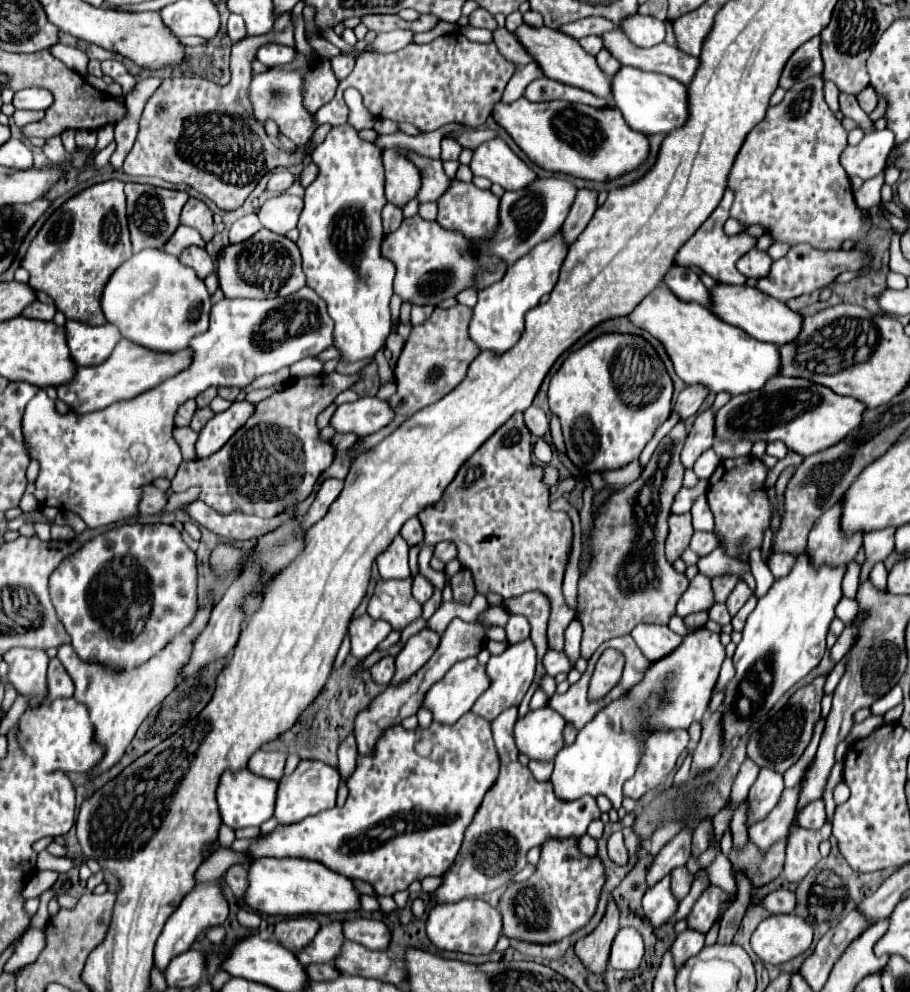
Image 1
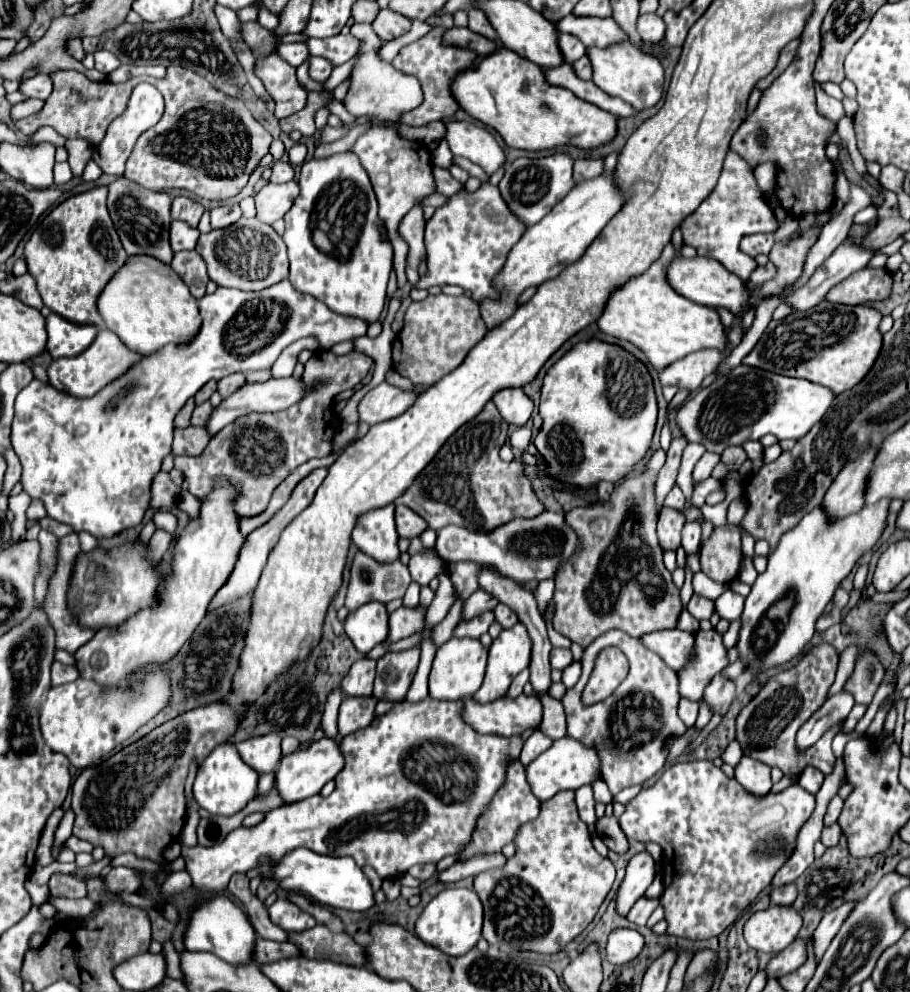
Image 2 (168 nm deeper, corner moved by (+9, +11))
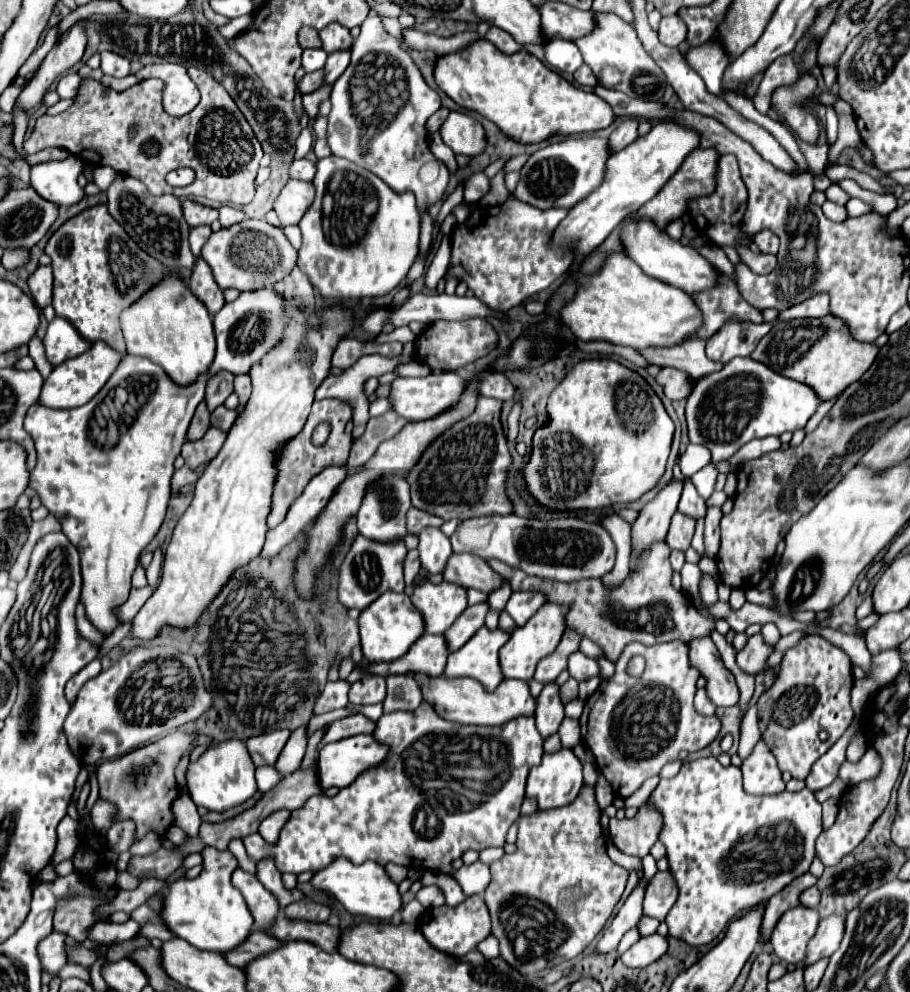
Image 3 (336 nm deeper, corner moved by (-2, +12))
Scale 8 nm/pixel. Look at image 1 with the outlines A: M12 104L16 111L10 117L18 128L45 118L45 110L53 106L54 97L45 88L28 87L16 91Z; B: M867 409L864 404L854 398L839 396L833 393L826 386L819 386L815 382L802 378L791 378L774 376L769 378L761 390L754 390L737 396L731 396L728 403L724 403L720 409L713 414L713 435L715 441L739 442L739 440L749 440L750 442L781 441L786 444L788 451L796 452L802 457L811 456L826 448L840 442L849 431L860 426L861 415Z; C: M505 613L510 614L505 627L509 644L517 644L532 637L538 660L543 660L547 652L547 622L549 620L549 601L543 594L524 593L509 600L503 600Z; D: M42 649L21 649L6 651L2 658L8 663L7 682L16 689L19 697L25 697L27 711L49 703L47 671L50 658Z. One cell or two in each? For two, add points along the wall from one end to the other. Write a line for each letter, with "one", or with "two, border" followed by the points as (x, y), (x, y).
A: two, border (16, 109), (30, 109), (44, 110)
B: one
C: two, border (511, 615), (520, 614), (523, 616), (530, 624), (532, 636)
D: one

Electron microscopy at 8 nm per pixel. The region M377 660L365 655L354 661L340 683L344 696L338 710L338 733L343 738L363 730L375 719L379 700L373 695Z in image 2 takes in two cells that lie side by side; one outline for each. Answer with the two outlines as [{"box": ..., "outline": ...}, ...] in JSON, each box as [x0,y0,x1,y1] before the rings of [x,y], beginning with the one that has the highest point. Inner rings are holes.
[{"box":[340,655,377,698],"outline":[[[365,655],[354,661],[347,675],[344,675],[340,683],[340,690],[344,696],[362,698],[373,694],[376,679],[377,660]]]},{"box":[338,694,379,738],"outline":[[[371,694],[362,698],[343,696],[338,710],[338,733],[343,738],[354,731],[363,730],[375,719],[379,700]]]}]

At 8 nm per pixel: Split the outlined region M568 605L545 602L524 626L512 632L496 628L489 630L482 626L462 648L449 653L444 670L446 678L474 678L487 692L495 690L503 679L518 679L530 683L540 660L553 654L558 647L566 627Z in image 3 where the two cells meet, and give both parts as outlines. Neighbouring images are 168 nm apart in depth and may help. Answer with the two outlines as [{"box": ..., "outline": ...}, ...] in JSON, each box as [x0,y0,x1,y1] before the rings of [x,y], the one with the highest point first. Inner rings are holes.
[{"box":[499,601,569,683],"outline":[[[547,601],[530,620],[524,623],[524,626],[516,627],[511,632],[510,640],[499,650],[503,679],[518,679],[527,683],[533,680],[537,664],[549,654],[553,654],[564,635],[564,631],[567,630],[566,616],[569,611],[568,605]]]},{"box":[444,626,511,692],"outline":[[[482,626],[462,648],[449,653],[444,676],[474,678],[487,692],[492,692],[503,682],[499,650],[510,636],[511,632]]]}]

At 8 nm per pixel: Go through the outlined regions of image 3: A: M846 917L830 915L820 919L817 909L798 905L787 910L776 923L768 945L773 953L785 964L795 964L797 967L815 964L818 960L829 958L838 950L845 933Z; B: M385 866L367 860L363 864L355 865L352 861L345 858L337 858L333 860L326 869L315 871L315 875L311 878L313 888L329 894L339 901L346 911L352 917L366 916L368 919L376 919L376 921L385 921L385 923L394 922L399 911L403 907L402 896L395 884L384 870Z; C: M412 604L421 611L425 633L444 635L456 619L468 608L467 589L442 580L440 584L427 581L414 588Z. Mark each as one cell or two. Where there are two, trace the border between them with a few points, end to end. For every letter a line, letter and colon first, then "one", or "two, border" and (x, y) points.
A: two, border (820, 919), (815, 934), (807, 944), (803, 964)
B: one
C: one

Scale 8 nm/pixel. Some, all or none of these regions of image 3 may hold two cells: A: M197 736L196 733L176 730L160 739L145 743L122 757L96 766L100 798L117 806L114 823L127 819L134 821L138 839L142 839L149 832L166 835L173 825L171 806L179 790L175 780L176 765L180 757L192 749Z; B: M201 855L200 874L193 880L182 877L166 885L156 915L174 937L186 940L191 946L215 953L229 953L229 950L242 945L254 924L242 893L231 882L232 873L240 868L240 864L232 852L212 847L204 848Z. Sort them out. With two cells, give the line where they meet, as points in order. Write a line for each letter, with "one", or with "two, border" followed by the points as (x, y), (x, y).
A: one
B: one

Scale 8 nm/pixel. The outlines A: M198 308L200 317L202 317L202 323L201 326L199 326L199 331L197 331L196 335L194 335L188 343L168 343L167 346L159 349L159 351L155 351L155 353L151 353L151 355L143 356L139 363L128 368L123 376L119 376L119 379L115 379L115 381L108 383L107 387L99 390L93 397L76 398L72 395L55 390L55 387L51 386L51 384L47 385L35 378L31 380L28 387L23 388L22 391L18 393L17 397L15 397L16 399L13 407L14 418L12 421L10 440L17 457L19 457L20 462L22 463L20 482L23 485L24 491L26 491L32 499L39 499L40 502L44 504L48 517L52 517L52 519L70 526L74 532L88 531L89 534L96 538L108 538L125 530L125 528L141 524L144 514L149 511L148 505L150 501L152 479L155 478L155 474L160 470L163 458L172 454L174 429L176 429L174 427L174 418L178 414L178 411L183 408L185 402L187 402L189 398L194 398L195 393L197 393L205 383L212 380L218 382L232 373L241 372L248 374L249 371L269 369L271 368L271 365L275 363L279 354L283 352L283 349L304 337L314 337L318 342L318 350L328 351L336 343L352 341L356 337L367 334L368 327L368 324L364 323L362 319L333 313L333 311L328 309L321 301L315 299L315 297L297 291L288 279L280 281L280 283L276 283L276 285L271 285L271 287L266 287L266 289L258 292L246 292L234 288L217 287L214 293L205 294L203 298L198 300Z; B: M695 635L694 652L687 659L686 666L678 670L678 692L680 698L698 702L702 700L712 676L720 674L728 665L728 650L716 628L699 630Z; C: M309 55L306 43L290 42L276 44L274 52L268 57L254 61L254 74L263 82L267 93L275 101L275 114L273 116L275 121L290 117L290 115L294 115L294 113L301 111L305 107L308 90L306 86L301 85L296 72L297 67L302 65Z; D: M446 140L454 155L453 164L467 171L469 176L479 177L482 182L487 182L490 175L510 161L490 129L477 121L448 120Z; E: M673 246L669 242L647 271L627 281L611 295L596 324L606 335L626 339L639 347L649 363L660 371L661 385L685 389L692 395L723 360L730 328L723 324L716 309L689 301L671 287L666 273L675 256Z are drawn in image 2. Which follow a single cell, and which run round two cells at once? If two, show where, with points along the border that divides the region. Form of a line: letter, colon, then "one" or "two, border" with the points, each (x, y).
A: one
B: one
C: two, border (274, 51), (278, 56), (296, 68)
D: two, border (454, 156), (458, 155), (468, 158), (488, 176)
E: two, border (722, 354), (716, 349), (697, 350), (672, 362), (660, 371)

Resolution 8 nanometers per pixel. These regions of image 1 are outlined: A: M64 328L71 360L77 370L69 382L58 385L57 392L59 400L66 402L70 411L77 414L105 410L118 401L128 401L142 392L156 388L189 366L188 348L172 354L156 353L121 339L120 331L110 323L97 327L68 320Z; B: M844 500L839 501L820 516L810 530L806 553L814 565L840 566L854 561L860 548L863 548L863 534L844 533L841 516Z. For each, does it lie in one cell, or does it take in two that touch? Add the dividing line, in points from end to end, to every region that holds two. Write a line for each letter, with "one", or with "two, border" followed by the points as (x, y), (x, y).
A: two, border (121, 339), (103, 361), (77, 367)
B: one

